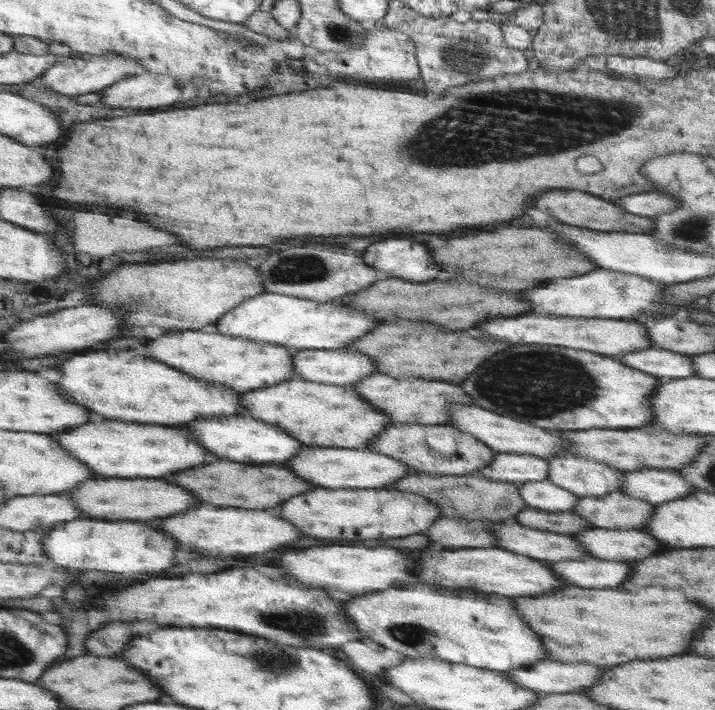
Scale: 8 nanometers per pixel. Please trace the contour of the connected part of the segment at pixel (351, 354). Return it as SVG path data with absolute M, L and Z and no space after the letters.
M298 349L292 365L295 378L345 386L379 370L370 355L344 349Z

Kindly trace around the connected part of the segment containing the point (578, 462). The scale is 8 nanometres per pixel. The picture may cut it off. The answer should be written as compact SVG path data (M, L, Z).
M564 454L548 461L546 479L579 497L602 497L620 491L624 472L592 458Z

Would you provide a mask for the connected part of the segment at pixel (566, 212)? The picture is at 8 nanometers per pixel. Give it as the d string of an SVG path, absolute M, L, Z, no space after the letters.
M554 190L554 194L546 194L546 198L538 198L538 202L534 202L534 208L544 212L548 210L550 216L556 217L563 224L589 230L630 233L648 233L655 230L654 218L630 213L624 207L616 205L616 202L580 190L568 190L568 192Z

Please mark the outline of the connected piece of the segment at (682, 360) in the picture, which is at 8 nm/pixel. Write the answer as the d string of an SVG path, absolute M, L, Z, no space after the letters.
M656 346L620 354L617 358L631 368L656 375L662 380L688 378L697 373L690 355Z

